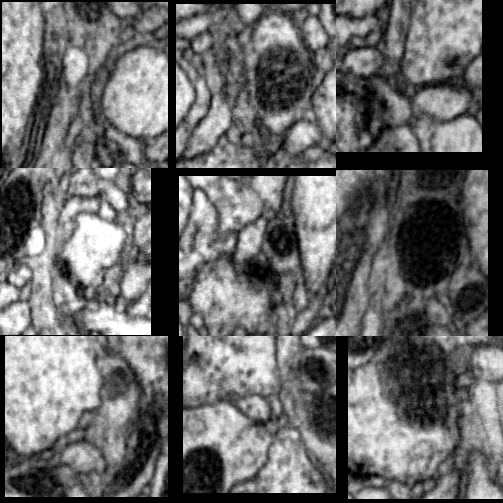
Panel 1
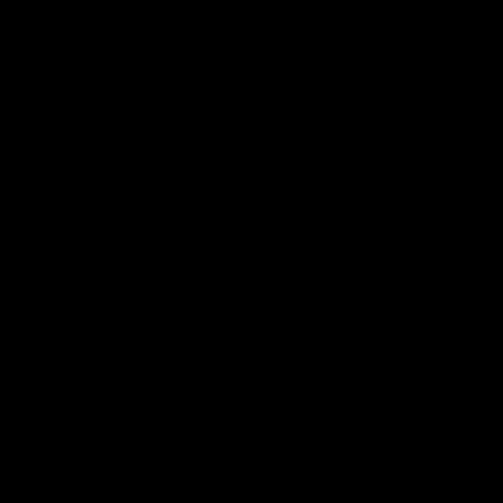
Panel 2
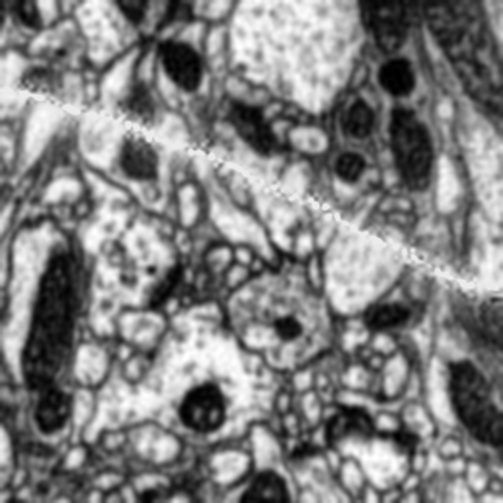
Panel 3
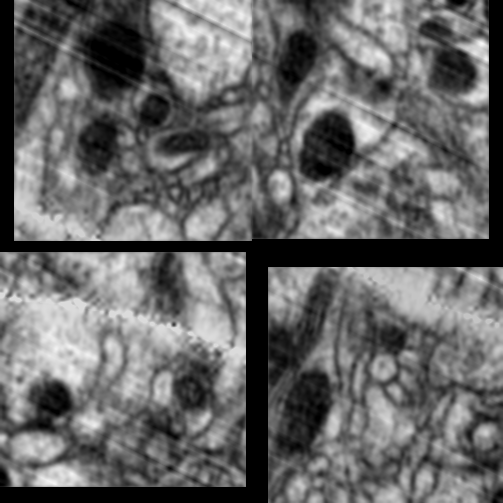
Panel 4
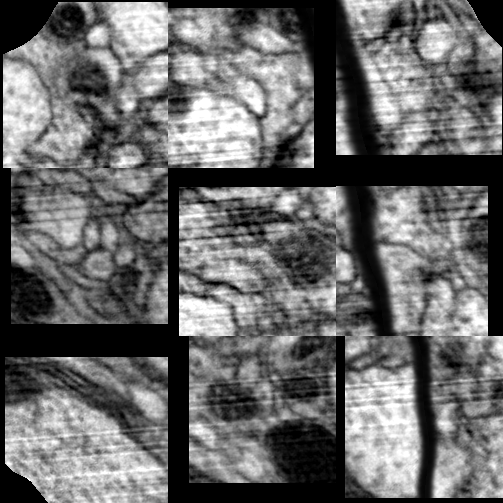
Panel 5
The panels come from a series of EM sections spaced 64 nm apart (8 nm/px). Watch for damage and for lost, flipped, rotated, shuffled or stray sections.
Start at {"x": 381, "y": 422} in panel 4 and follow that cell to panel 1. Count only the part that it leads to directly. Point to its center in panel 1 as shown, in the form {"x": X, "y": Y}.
{"x": 81, "y": 266}

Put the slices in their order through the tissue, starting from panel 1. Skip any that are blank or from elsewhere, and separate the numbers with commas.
1, 5, 4, 3

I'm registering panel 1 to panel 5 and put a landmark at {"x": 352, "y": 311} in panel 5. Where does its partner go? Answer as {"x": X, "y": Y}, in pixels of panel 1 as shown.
{"x": 124, "y": 485}

